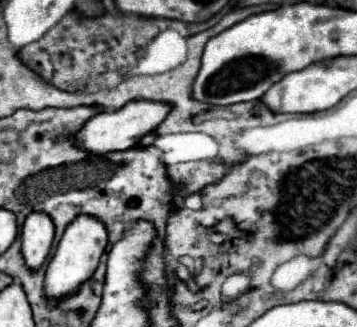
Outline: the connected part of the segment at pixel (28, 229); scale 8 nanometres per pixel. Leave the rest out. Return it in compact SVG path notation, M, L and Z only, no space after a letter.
M33 212L27 216L21 232L21 256L31 270L39 270L49 256L55 226L51 218L43 212Z

